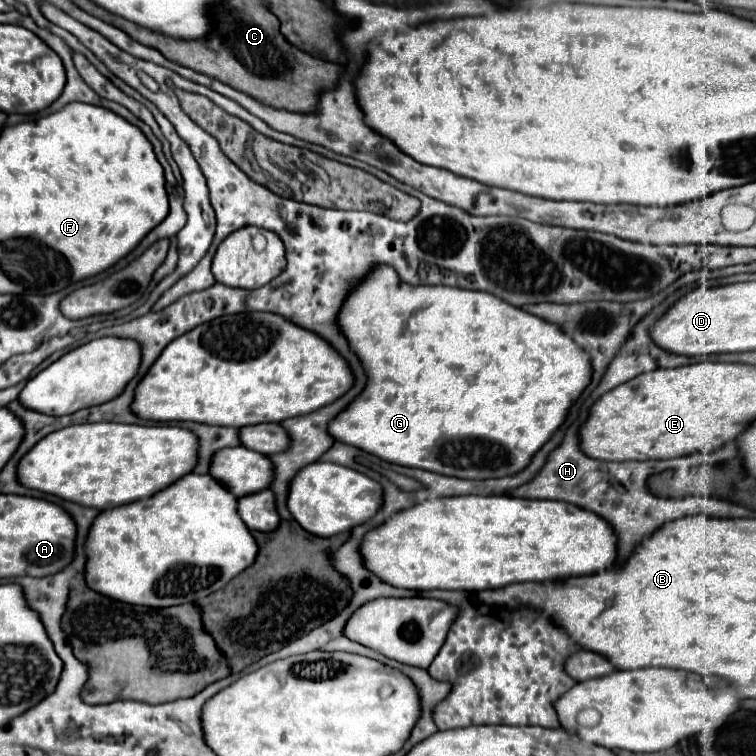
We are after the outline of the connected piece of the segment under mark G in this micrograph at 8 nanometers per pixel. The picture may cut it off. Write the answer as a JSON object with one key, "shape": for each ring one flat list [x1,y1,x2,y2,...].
{"shape":[[384,263,380,267,374,265,368,271,368,275,364,275,360,283,356,283,356,287,350,289,350,293,346,295,340,307,340,315,336,323,340,327,340,333,344,333,348,347,352,347,354,355,362,363,362,369,366,373,366,385,360,391,360,395,354,397,346,405,346,409,342,409,332,419,332,423,328,425,328,433,340,443,358,447,370,455,380,457,382,461,404,465,404,467,418,467,440,475,460,477,460,479,490,479,490,477,514,475,530,463,532,455,562,425,570,405,578,399,582,389,588,385,588,355,584,355,584,351,580,351,580,347,576,347,576,343,572,343,572,339,568,339,564,331,560,331,556,325,540,317,534,317,518,307,512,307,510,303,504,303,492,293,468,291,468,289,446,287,446,285,408,285,398,277,394,267]]}

